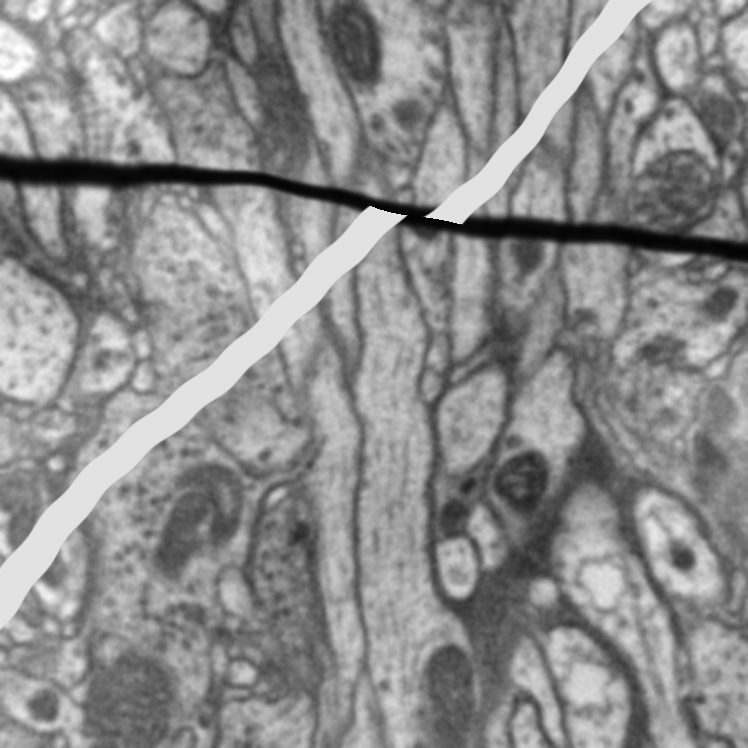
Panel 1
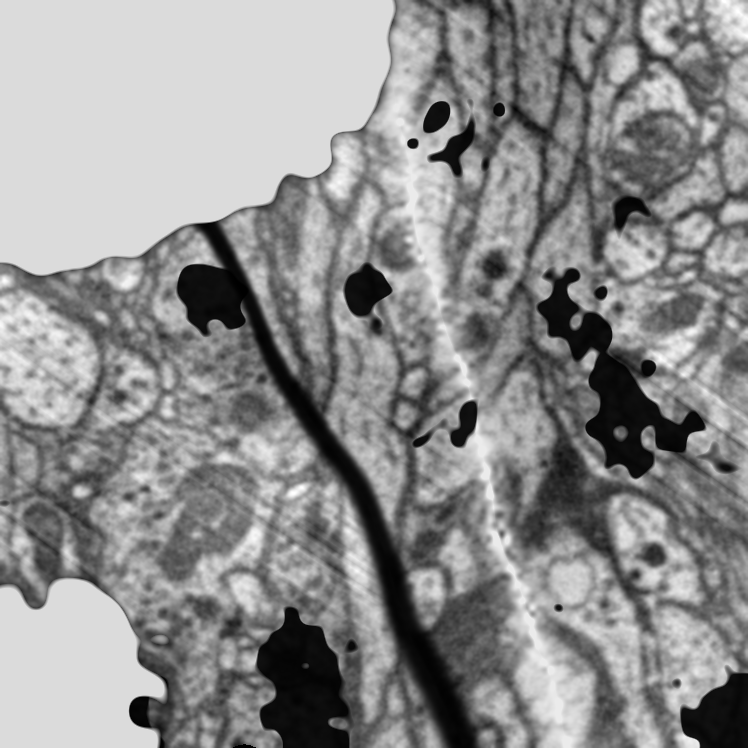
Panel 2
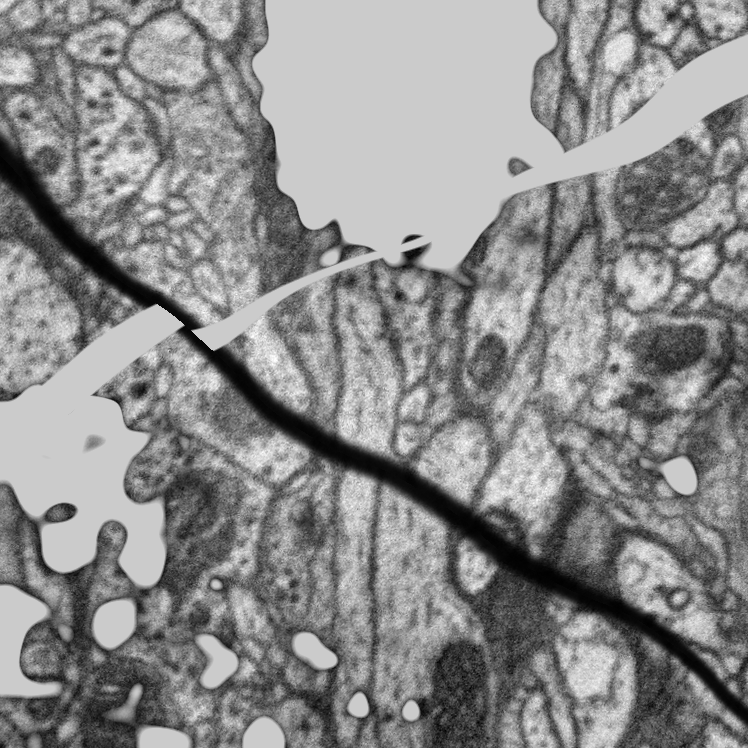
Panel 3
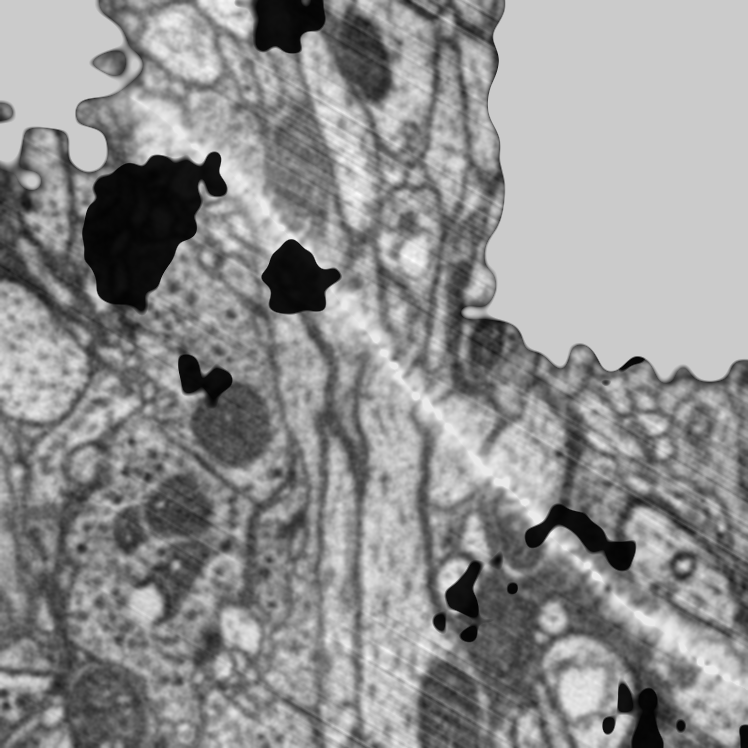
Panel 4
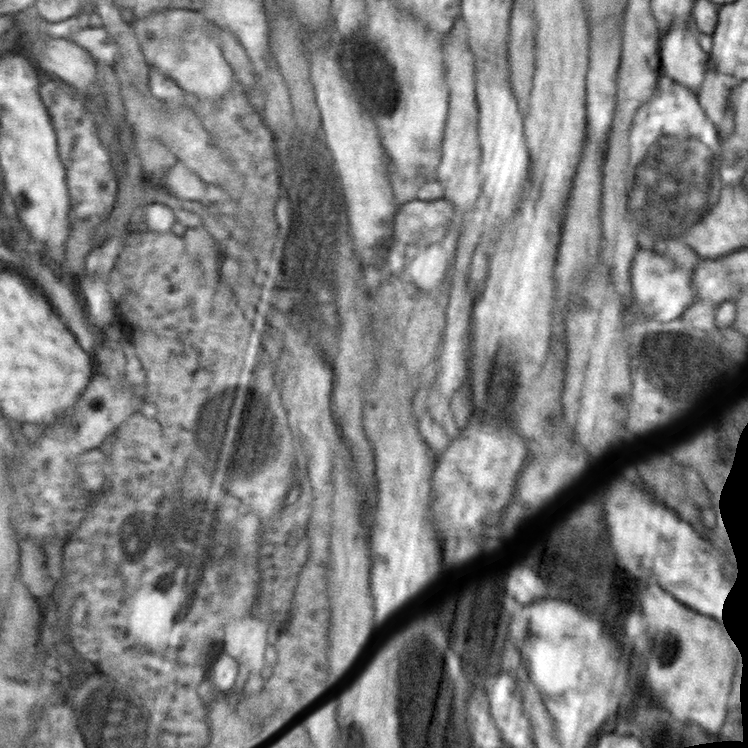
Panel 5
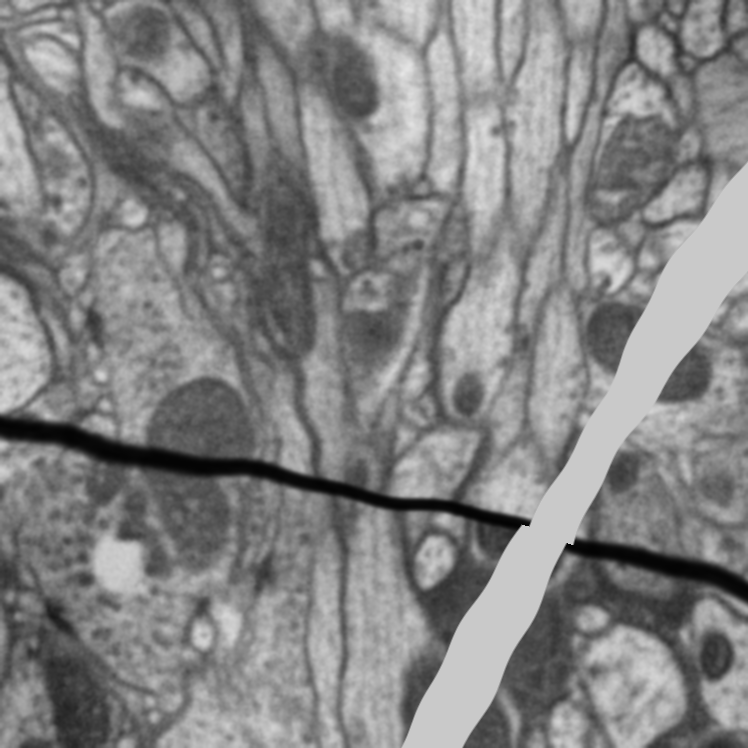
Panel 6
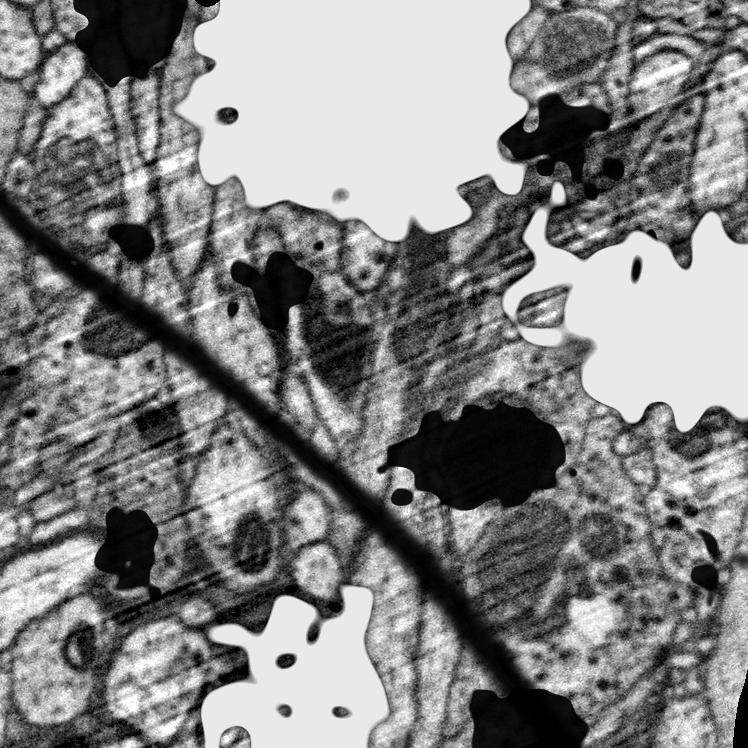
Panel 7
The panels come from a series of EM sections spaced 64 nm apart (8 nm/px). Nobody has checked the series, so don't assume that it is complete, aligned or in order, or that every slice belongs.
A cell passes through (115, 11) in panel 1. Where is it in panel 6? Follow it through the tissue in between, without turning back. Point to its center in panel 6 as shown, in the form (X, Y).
(69, 33)

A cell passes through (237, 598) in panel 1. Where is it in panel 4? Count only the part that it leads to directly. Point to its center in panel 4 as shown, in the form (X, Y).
(238, 630)

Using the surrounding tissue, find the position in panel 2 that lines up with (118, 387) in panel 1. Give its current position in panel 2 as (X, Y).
(145, 415)

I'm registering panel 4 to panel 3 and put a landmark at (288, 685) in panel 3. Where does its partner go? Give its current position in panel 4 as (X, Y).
(274, 685)

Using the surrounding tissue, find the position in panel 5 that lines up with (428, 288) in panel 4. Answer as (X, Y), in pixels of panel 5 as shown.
(442, 303)

